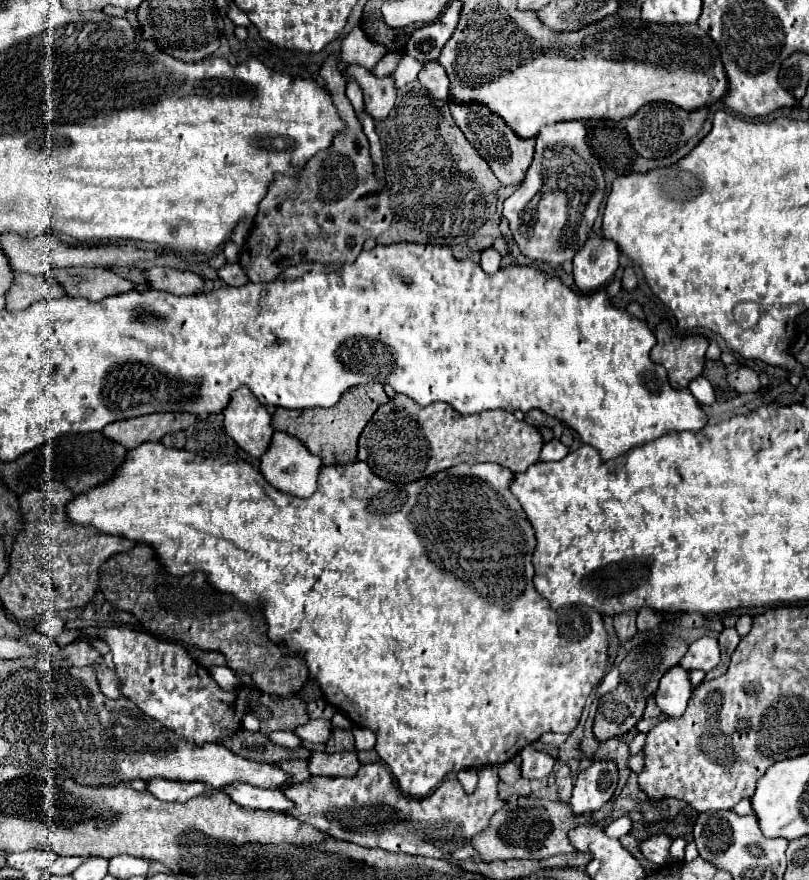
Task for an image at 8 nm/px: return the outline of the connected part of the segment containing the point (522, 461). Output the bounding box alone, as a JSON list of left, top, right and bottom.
[358,394,542,484]

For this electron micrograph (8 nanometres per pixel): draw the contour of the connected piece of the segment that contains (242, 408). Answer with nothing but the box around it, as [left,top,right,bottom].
[224,388,274,458]

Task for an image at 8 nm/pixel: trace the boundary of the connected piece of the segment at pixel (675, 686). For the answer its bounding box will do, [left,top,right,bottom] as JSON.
[654,666,692,716]

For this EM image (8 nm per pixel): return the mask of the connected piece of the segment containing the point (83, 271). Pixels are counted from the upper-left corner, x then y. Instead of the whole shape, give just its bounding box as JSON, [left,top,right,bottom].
[46,266,134,300]

